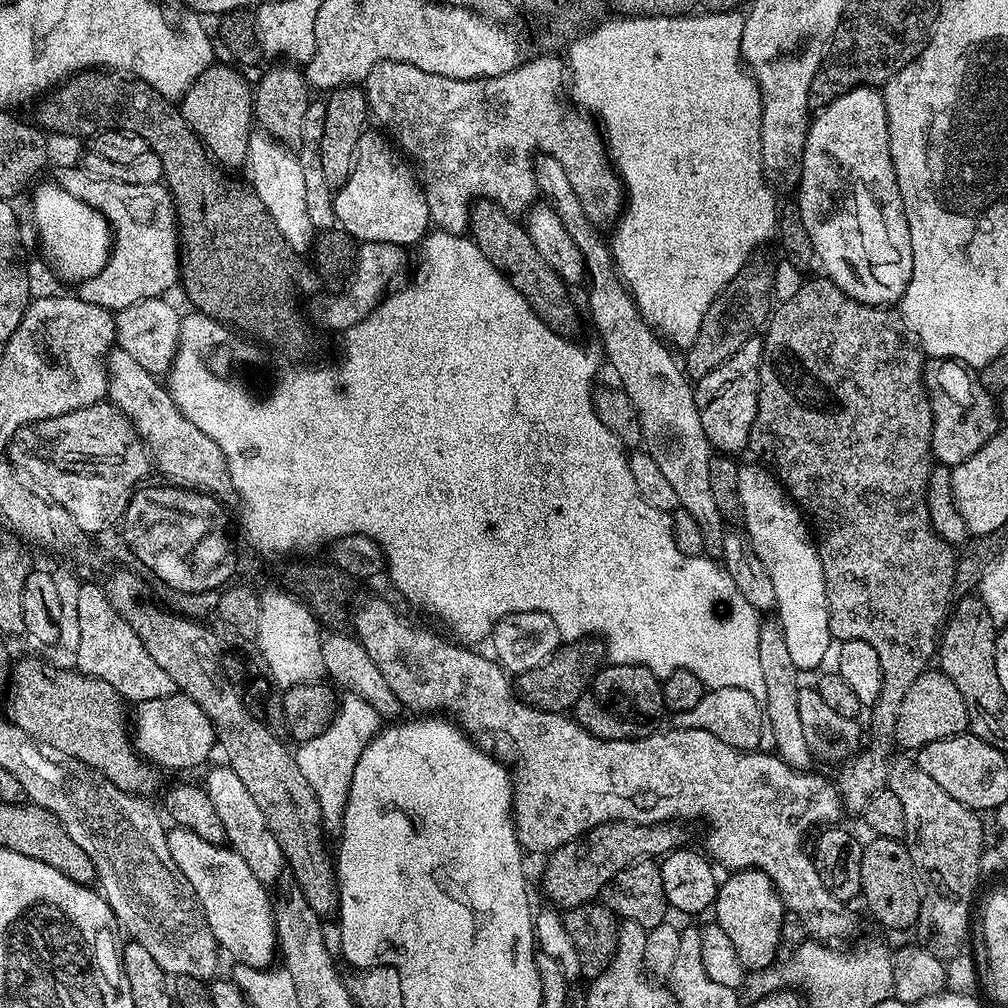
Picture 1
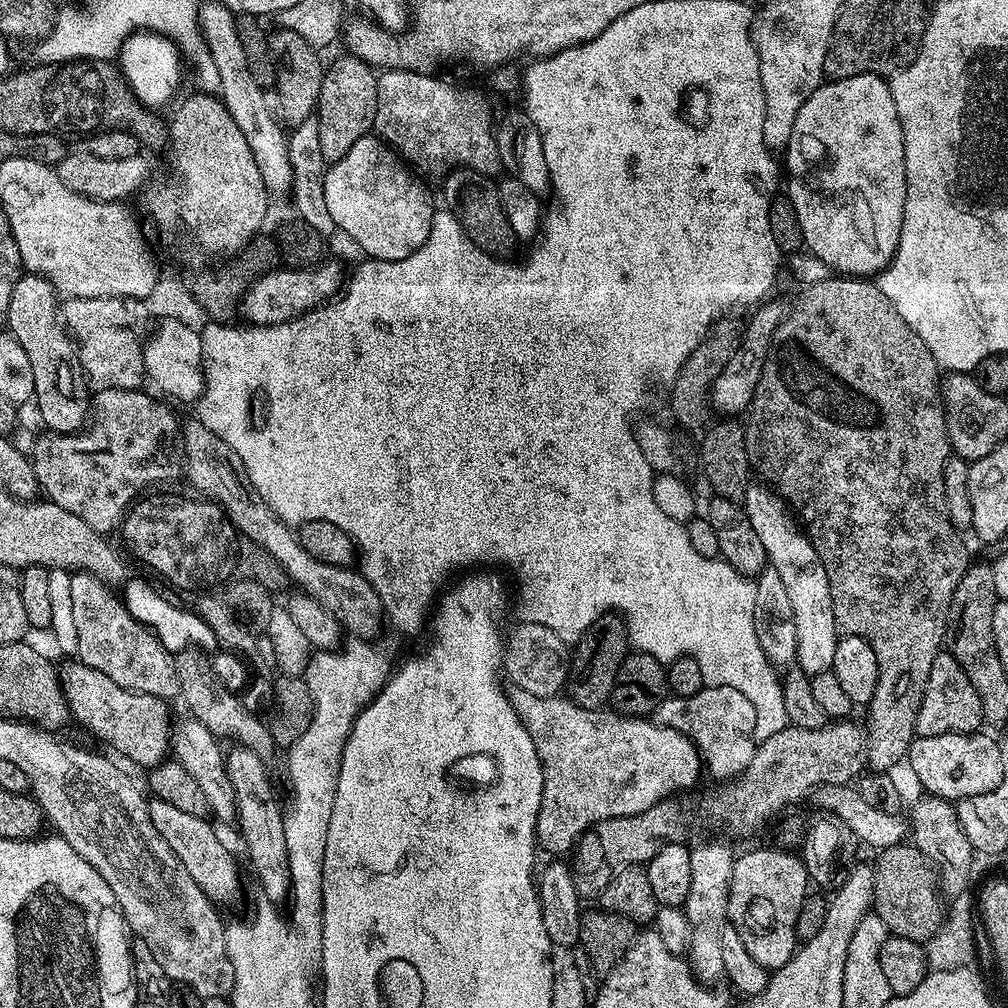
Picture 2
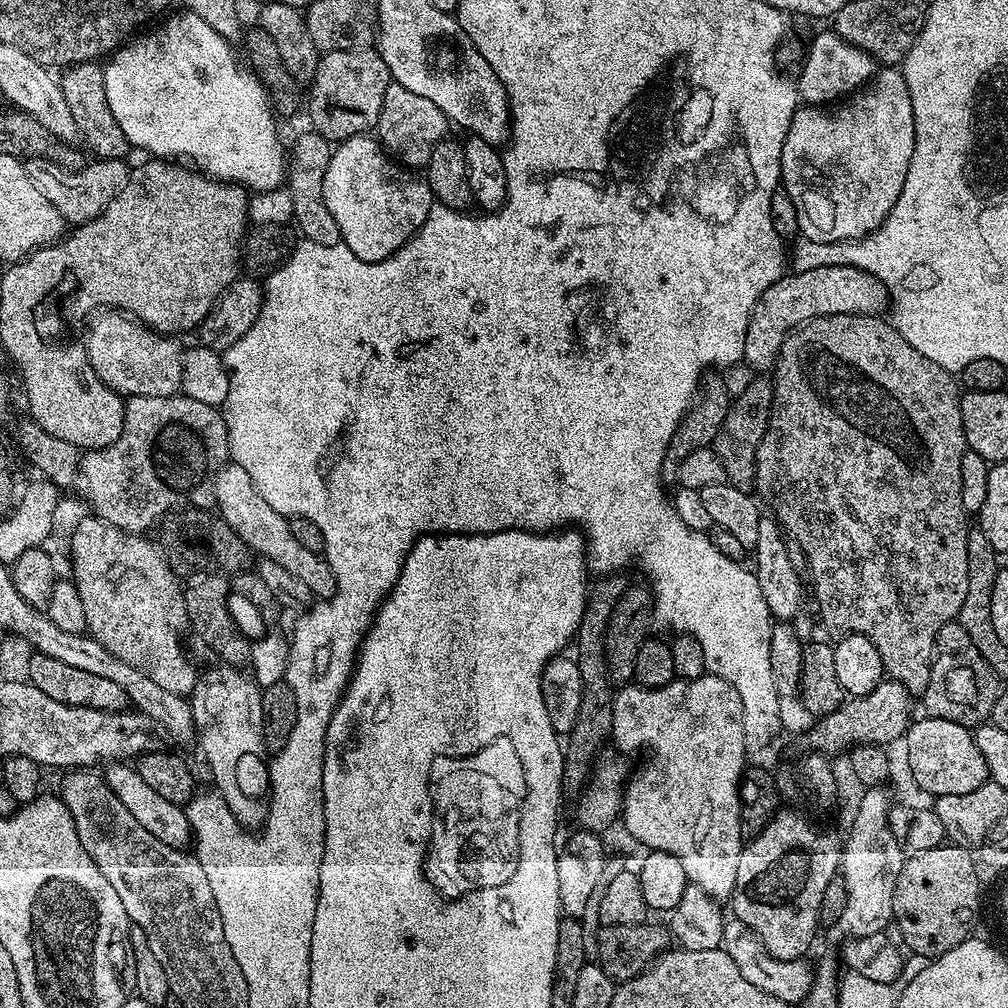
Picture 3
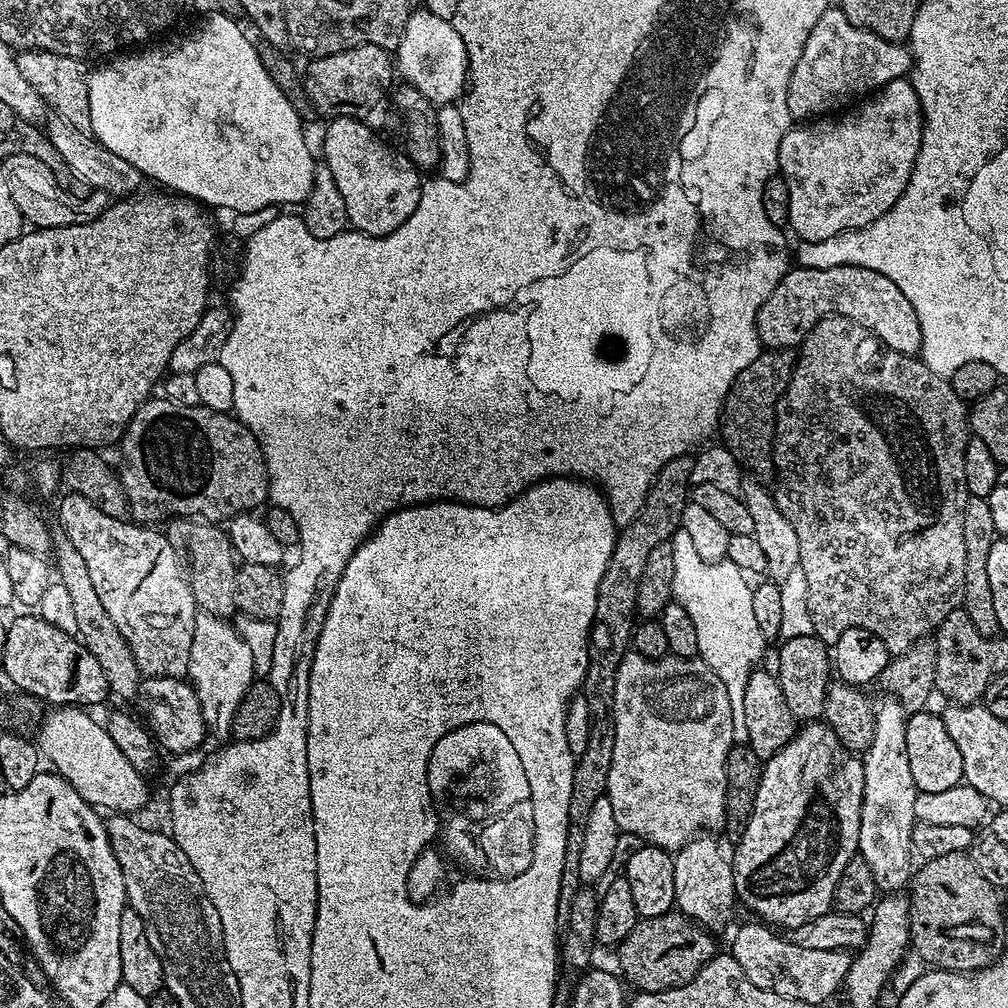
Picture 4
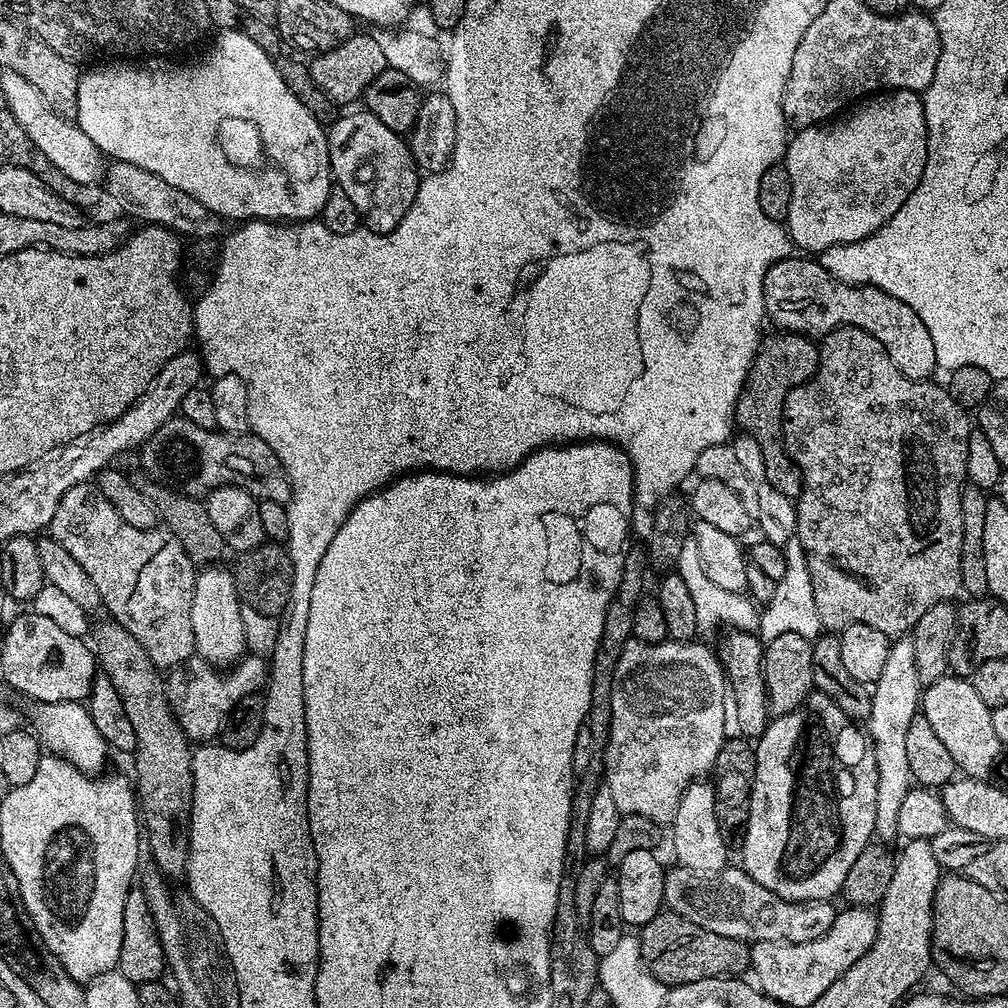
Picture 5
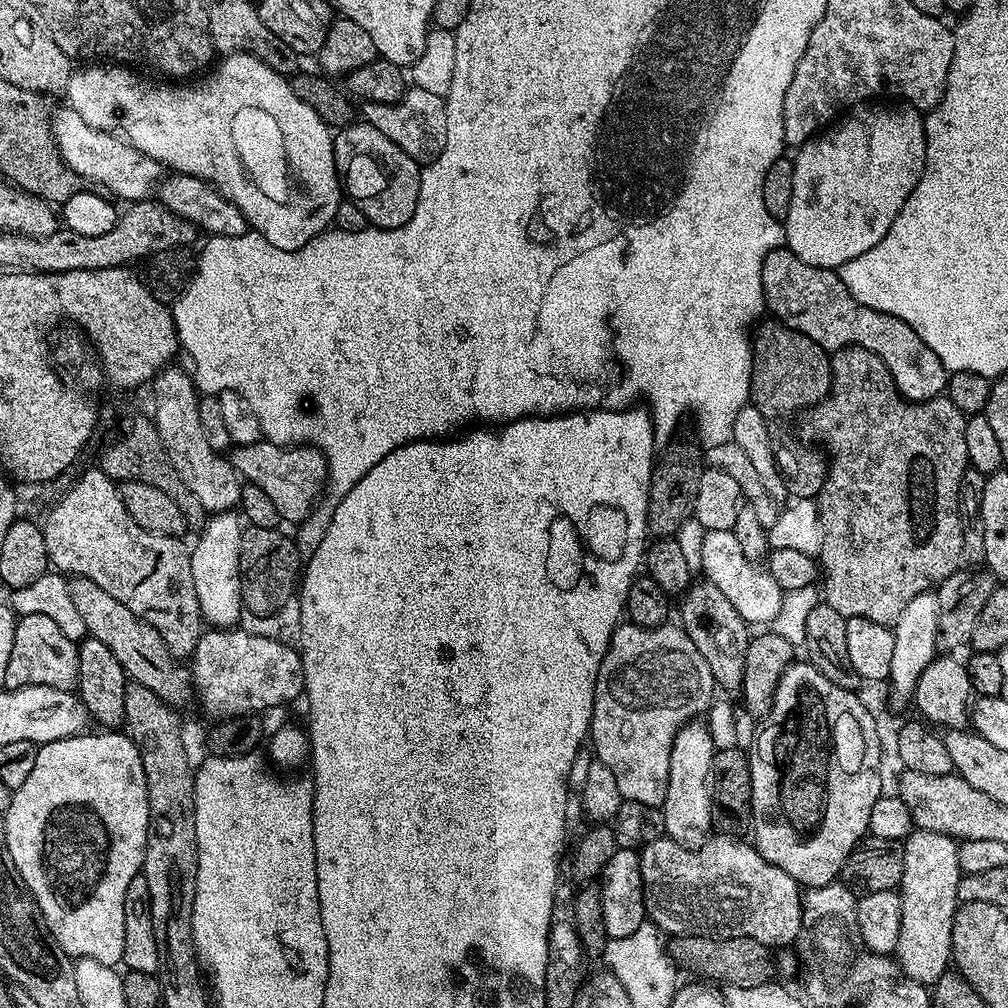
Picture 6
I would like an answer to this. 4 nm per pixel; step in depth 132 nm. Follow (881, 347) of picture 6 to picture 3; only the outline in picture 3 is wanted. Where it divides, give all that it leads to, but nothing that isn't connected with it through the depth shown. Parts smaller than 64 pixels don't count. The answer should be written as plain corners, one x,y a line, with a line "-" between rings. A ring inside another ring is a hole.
818,266
818,270
802,270
785,274
781,280
774,282
770,290
758,298
754,310
750,314
750,322
746,330
746,346
744,347
745,365
749,364
753,368
753,373
764,374
773,367
776,356
780,352
780,347
785,336
796,331
801,324
816,319
817,316
833,316
834,314
854,314
855,316
879,316
887,313
890,308
890,297
886,286
878,278
874,278
870,273
863,272
850,266

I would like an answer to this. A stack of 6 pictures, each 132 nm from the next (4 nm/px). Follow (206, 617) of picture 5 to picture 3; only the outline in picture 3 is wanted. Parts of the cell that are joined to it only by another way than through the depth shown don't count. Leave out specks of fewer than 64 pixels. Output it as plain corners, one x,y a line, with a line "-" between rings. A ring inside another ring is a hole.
212,668
209,672
199,673
196,685
190,697
194,726
195,743
200,744
200,752
212,771
215,791
230,806
236,821
249,830
256,830
263,825
268,816
270,799
270,760
264,747
264,719
262,718
261,689
251,675
239,672
236,668

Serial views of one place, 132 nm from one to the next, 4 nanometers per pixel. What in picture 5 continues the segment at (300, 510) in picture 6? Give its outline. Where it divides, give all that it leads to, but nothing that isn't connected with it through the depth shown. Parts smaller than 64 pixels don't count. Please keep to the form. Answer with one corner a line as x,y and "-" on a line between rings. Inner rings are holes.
173,418
158,426
154,434
150,434
147,442
140,445
138,455
141,466
148,471
147,475
151,479
157,484
164,484
168,488
183,492
185,496
204,498
215,488
225,486
244,488
251,496
255,496
257,501
273,500
282,505
287,505
292,496
292,481
284,473
280,460
274,454
274,450
270,450
270,446
266,446
266,442
262,442
262,438
258,438
255,434
203,429
202,426
195,425
185,418

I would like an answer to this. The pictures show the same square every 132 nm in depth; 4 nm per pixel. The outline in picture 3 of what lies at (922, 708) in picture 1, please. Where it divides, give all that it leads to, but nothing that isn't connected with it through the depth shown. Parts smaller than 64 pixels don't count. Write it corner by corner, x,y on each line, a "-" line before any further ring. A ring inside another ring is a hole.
959,622
942,626
936,635
936,650
932,657
930,682
922,694
924,712
946,722
958,722
965,726
979,726
991,717
996,701
998,677
986,658
978,654
978,646
962,630

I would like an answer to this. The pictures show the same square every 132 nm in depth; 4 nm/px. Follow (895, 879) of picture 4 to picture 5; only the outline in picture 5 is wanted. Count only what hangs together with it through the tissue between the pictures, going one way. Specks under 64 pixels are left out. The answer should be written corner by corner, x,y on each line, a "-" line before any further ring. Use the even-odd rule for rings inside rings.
911,638
893,639
890,654
886,654
882,678
878,678
874,685
872,709
866,721
866,732
878,766
875,835
884,842
897,839
900,807
914,786
912,771
906,760
906,732
910,730
910,722
917,719
921,704
922,685
914,666
914,642

